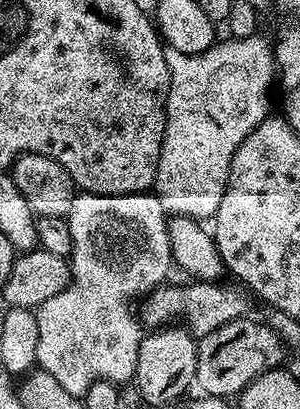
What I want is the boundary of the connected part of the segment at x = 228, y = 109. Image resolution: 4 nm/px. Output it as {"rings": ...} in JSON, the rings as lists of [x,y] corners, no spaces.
{"rings":[[[260,34],[252,35],[246,39],[234,39],[232,37],[222,38],[214,42],[212,47],[208,47],[203,53],[198,55],[188,55],[179,53],[175,49],[165,47],[165,60],[169,70],[169,96],[167,97],[167,109],[165,110],[165,140],[161,146],[161,156],[157,166],[157,182],[155,184],[156,194],[165,205],[166,212],[173,215],[185,215],[188,219],[198,221],[212,220],[213,214],[219,209],[219,201],[223,201],[223,193],[227,189],[229,180],[229,170],[231,169],[231,157],[235,157],[235,149],[258,127],[264,119],[270,118],[269,111],[269,90],[275,87],[275,51],[265,39],[261,39]]]}

